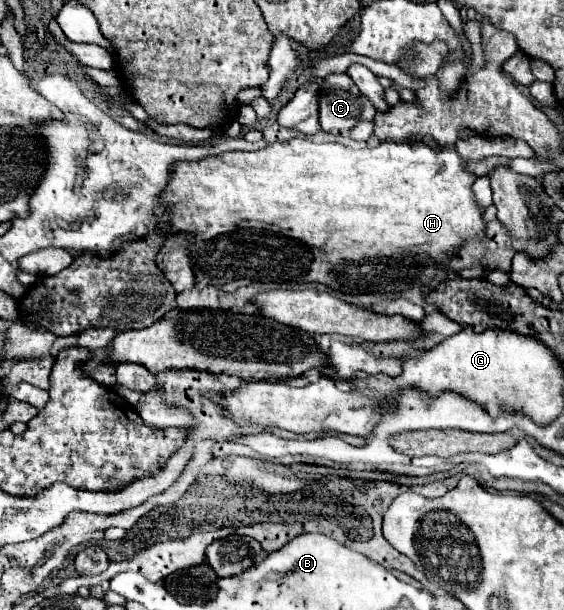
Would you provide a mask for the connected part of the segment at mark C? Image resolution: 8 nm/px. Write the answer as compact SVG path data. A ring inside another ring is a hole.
M332 74L322 80L320 124L324 132L346 134L358 122L374 120L376 112L348 74Z

